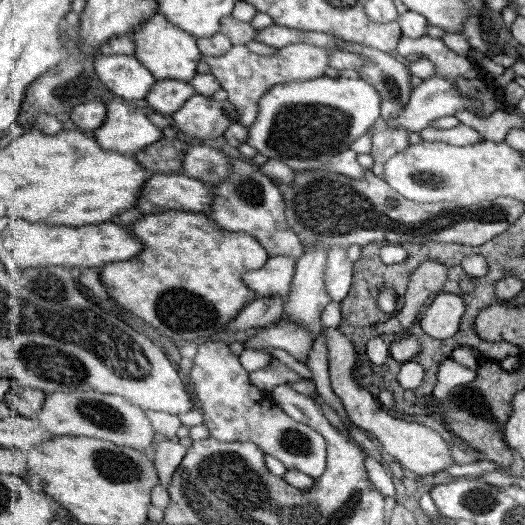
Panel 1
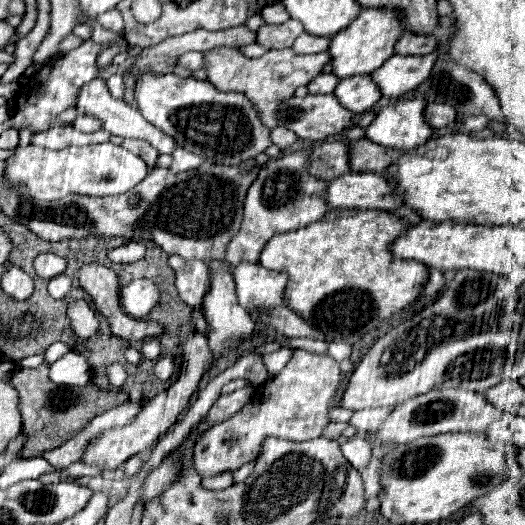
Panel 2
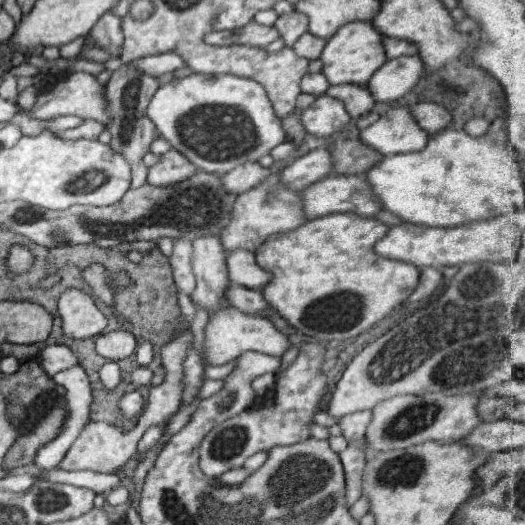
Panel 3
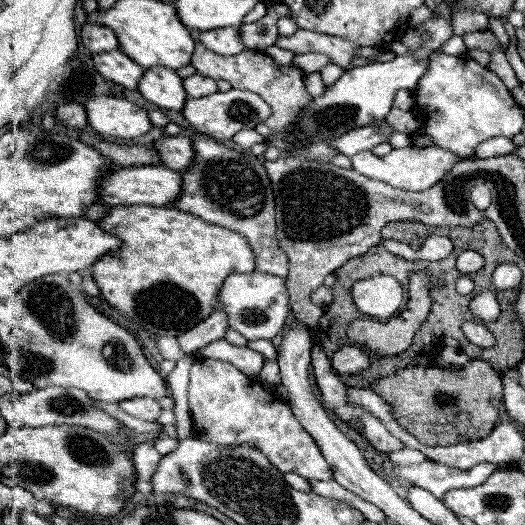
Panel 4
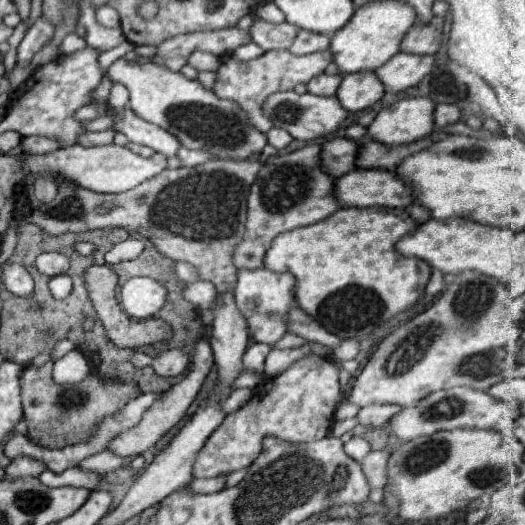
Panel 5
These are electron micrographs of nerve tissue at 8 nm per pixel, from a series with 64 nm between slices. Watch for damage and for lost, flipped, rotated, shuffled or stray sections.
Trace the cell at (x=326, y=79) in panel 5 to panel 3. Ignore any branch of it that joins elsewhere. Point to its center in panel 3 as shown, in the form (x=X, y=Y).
(x=314, y=83)

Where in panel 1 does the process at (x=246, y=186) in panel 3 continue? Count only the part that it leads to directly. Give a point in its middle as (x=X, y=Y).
(x=275, y=171)

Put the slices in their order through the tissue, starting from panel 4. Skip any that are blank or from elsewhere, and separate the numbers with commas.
4, 5, 2, 1, 3

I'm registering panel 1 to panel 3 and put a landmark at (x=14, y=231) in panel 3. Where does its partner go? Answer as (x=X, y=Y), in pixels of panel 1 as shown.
(x=510, y=231)

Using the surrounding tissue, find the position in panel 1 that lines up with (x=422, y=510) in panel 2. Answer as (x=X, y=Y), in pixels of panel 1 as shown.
(x=102, y=510)

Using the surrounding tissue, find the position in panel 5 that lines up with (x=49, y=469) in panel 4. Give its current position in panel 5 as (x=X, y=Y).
(x=475, y=469)

